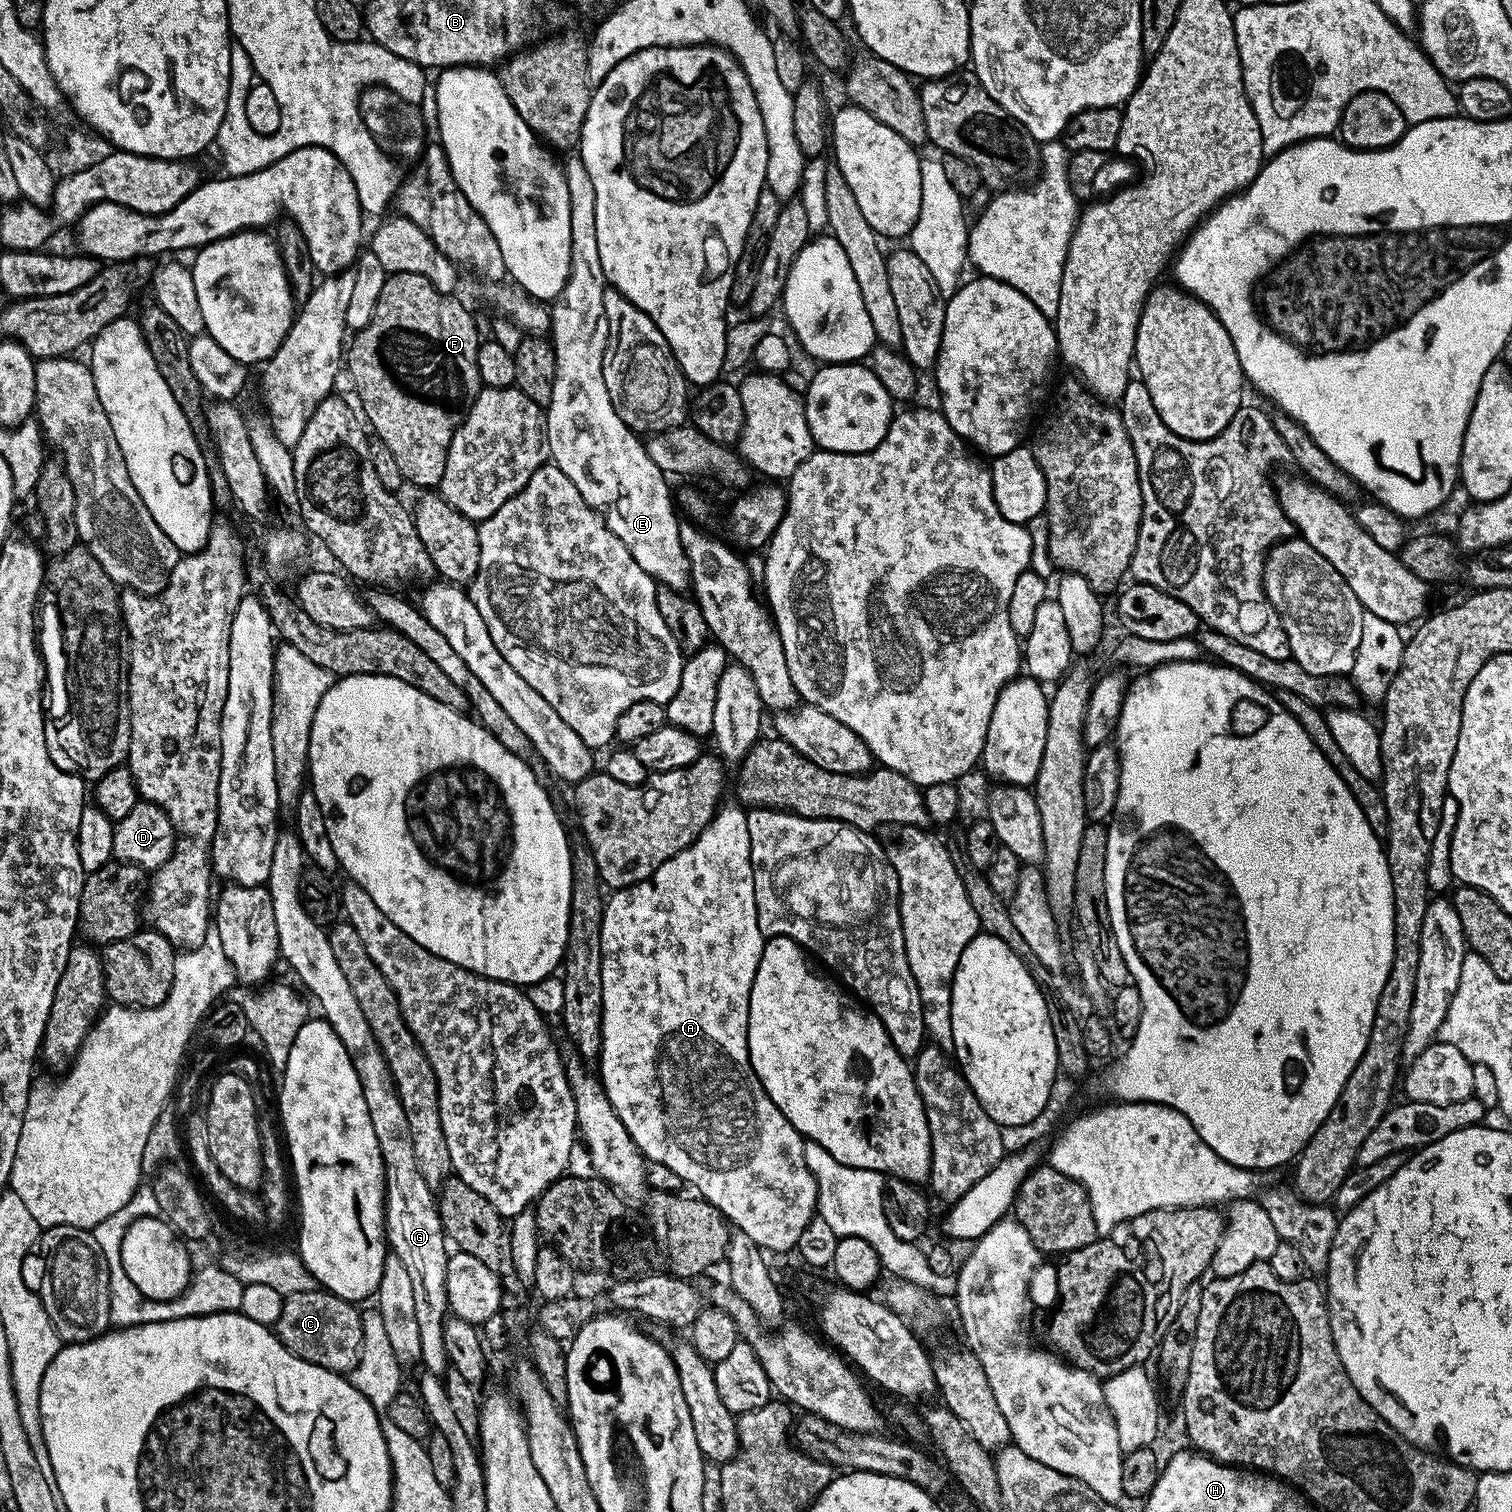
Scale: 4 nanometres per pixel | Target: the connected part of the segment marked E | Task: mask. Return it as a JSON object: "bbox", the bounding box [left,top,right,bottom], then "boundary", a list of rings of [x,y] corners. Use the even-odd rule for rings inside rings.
{"bbox":[546,154,690,590],"boundary":[[[572,154],[568,161],[563,161],[564,177],[566,178],[566,186],[570,194],[570,274],[566,286],[561,290],[558,299],[551,305],[552,326],[550,329],[550,339],[552,349],[556,355],[556,373],[554,374],[554,394],[552,400],[546,406],[546,423],[548,425],[548,455],[551,463],[558,466],[558,470],[562,470],[562,474],[566,474],[566,478],[570,478],[570,482],[574,482],[574,486],[578,486],[578,494],[582,494],[582,498],[587,504],[600,513],[604,517],[606,526],[610,530],[614,530],[614,534],[618,534],[618,538],[622,538],[622,542],[626,546],[626,550],[630,550],[630,554],[634,554],[634,562],[638,562],[638,566],[642,566],[642,570],[646,570],[646,574],[650,574],[657,585],[665,588],[675,588],[684,590],[689,587],[690,577],[688,574],[688,559],[684,553],[684,547],[679,540],[679,528],[681,521],[676,520],[676,508],[674,503],[674,492],[668,489],[669,477],[662,470],[658,470],[658,466],[654,466],[653,460],[650,458],[645,441],[641,439],[637,433],[626,426],[626,422],[622,422],[622,418],[618,418],[618,414],[614,410],[614,402],[610,402],[610,390],[606,390],[606,378],[602,378],[602,370],[604,369],[604,355],[606,354],[606,346],[608,345],[608,327],[606,326],[606,314],[604,313],[604,289],[606,281],[604,271],[602,270],[602,258],[598,258],[598,226],[594,226],[594,210],[596,203],[594,202],[594,181],[590,179],[590,174],[586,174],[586,166],[582,162],[579,154]]]}

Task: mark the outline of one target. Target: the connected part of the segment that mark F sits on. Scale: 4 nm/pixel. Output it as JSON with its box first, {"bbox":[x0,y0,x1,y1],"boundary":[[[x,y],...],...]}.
{"bbox":[346,272,482,490],"boundary":[[[394,272],[388,275],[386,282],[382,286],[382,294],[378,294],[378,306],[374,310],[374,318],[369,324],[359,329],[356,336],[351,337],[346,348],[346,376],[352,379],[352,384],[356,387],[356,396],[360,399],[359,411],[364,411],[363,419],[368,419],[367,427],[374,433],[375,439],[383,442],[389,448],[390,454],[394,454],[394,462],[398,462],[398,470],[402,470],[405,481],[409,485],[417,484],[420,490],[435,489],[442,482],[442,470],[446,470],[446,454],[450,450],[450,442],[458,430],[458,426],[466,418],[470,406],[478,398],[481,390],[480,375],[478,374],[478,350],[482,343],[482,335],[476,329],[476,320],[468,313],[468,308],[460,300],[455,300],[455,295],[439,292],[436,287],[422,274],[410,274],[409,272]]]}

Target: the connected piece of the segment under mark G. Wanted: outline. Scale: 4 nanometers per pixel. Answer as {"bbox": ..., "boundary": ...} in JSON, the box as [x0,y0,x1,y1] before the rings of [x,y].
{"bbox":[266,831,450,1374],"boundary":[[[281,831],[274,842],[274,862],[270,862],[270,874],[266,885],[274,906],[274,926],[278,926],[280,956],[288,959],[288,964],[296,971],[297,978],[308,987],[309,994],[320,1003],[320,1008],[324,1011],[321,1012],[323,1019],[327,1020],[334,1034],[338,1034],[342,1046],[346,1046],[346,1054],[350,1054],[350,1062],[354,1062],[354,1074],[358,1074],[358,1082],[362,1082],[362,1098],[366,1098],[366,1110],[370,1110],[370,1122],[374,1122],[374,1138],[378,1138],[378,1150],[382,1154],[384,1163],[386,1240],[394,1255],[406,1266],[414,1289],[414,1311],[418,1321],[418,1335],[422,1338],[419,1363],[425,1364],[428,1367],[425,1369],[429,1373],[444,1374],[450,1368],[443,1341],[443,1324],[450,1312],[446,1294],[446,1270],[450,1248],[446,1243],[444,1227],[440,1221],[440,1211],[436,1209],[437,1197],[434,1195],[434,1190],[422,1178],[422,1174],[418,1174],[410,1122],[406,1122],[406,1110],[402,1110],[400,1095],[396,1093],[396,1085],[392,1083],[392,1075],[388,1072],[382,1050],[366,1022],[366,1014],[362,1014],[362,1006],[358,1006],[358,998],[354,998],[354,990],[350,990],[350,982],[346,982],[342,969],[338,967],[338,961],[334,959],[334,950],[330,950],[327,931],[316,924],[314,918],[310,918],[310,914],[306,914],[304,900],[300,897],[300,879],[305,867],[304,847],[300,845],[300,839],[295,831]]]}

